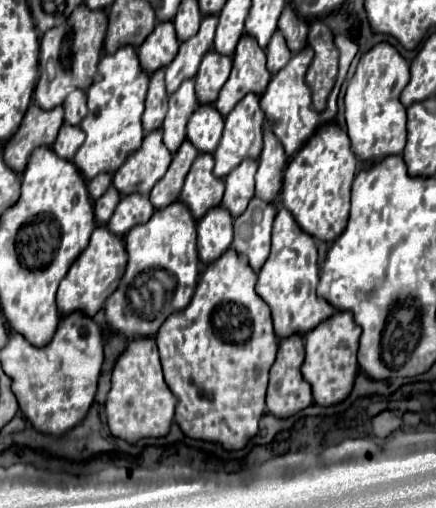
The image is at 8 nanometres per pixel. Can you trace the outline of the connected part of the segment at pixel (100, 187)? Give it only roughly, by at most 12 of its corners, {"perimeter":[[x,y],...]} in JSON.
{"perimeter":[[109,173],[87,181],[91,199],[99,199],[111,185]]}

